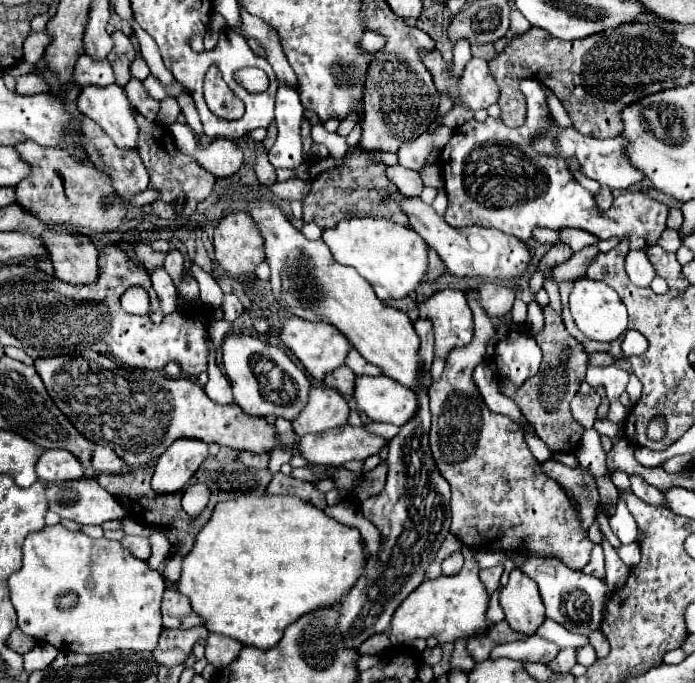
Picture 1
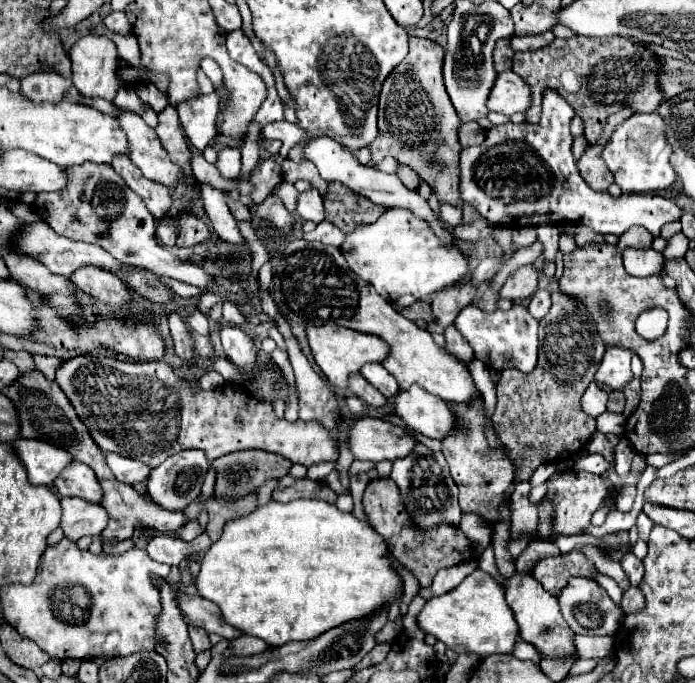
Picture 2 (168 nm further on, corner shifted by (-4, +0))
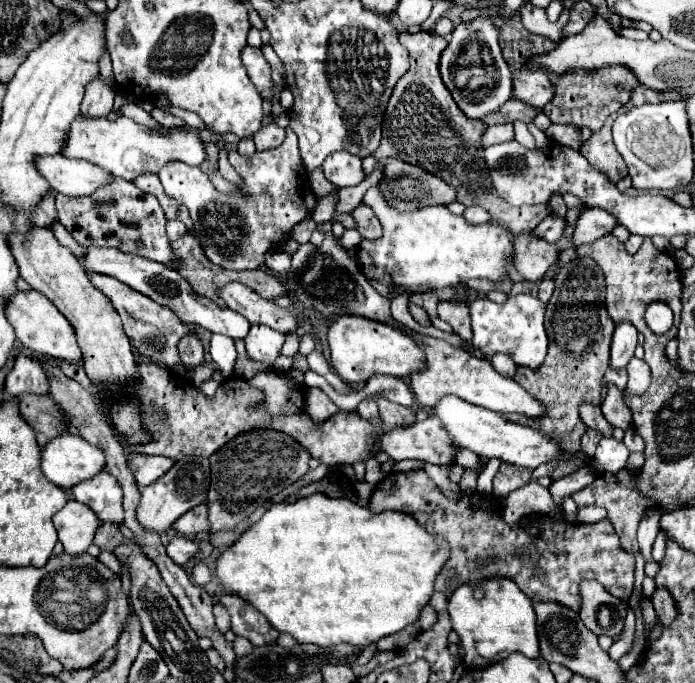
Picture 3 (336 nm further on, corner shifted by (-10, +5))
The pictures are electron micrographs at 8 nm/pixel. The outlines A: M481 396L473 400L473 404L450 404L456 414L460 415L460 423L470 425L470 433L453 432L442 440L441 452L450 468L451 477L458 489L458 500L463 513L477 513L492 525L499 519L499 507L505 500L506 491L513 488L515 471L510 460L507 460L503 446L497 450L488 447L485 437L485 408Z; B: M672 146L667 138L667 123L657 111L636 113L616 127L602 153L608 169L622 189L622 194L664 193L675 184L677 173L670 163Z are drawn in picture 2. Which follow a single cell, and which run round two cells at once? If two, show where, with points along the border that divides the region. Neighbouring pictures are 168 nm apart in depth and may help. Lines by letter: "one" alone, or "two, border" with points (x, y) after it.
A: one
B: one

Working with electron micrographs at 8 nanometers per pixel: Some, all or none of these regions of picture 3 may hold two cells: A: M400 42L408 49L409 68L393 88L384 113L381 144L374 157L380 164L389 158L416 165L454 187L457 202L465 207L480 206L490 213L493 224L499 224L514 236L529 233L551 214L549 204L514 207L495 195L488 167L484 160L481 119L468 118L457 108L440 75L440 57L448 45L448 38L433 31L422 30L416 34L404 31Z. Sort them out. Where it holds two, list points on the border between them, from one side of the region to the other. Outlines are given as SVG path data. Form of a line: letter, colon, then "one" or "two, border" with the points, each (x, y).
A: one

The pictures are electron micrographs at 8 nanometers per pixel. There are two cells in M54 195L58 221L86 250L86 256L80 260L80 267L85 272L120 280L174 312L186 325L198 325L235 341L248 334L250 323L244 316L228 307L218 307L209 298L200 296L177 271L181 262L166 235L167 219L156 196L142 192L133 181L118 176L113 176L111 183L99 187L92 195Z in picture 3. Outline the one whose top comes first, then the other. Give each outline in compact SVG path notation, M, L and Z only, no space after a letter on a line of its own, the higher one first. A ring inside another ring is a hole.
M113 176L111 183L99 187L92 195L54 195L58 221L81 246L118 248L121 252L138 254L173 269L181 265L166 235L167 219L158 199L142 192L133 181Z
M83 246L86 250L86 256L80 260L80 267L85 272L93 272L96 274L112 276L121 283L127 284L129 288L137 290L140 294L148 296L157 304L168 308L174 312L182 323L198 325L215 334L223 334L223 336L232 338L233 340L244 339L248 334L248 320L244 319L240 313L230 308L221 308L205 296L200 296L192 289L192 286L177 271L177 269L169 268L144 256L121 252L118 248Z

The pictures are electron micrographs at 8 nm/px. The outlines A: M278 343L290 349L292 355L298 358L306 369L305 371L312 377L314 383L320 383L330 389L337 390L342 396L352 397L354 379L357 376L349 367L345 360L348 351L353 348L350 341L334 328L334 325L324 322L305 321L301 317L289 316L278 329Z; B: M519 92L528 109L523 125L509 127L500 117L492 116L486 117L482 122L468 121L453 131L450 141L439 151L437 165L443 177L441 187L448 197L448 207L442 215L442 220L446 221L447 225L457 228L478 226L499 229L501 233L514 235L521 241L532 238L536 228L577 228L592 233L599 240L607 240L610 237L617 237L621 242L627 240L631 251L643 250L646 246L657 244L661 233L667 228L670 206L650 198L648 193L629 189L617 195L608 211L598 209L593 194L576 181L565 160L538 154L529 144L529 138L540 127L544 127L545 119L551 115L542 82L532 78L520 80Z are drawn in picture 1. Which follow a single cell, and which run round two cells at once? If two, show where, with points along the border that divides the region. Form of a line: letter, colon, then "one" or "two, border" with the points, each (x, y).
A: two, border (344, 364), (340, 364), (328, 372), (322, 378), (321, 384)
B: one

